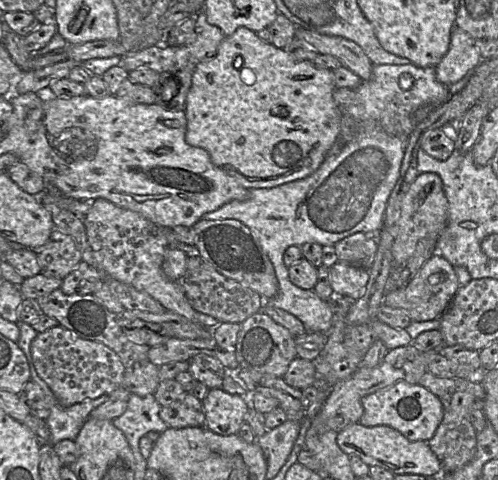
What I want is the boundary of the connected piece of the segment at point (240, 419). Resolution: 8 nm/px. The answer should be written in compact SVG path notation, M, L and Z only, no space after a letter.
M221 388L210 389L201 402L205 427L221 436L237 434L251 408L249 398L230 394Z

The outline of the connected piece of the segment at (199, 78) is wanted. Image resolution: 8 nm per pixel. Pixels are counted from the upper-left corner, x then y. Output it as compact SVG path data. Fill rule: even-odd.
M239 27L232 35L224 38L213 57L198 63L193 71L192 83L185 103L185 141L190 146L199 147L206 150L212 163L216 167L235 178L242 186L247 189L271 188L291 181L303 179L315 172L320 167L340 133L342 112L335 104L333 99L333 93L335 89L336 87L334 84L333 70L327 68L318 68L313 64L312 61L296 60L291 57L284 49L279 49L273 44L266 43L261 40L255 31L252 31L246 27ZM237 56L240 56L243 59L242 68L249 68L254 72L256 81L252 85L246 85L241 80L240 71L234 68L233 62Z

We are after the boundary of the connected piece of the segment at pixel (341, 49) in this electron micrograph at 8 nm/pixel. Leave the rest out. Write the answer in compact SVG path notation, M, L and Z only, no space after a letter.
M297 26L295 37L305 41L318 54L336 57L343 67L358 75L362 81L371 78L373 64L354 41L343 37L319 34Z

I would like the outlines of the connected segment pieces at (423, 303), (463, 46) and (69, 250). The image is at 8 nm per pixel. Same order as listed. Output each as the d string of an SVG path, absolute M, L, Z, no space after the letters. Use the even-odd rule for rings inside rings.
M435 252L404 287L388 292L383 304L404 310L413 322L430 321L441 317L459 287L454 266Z
M458 27L452 30L449 50L435 67L436 79L440 83L450 86L479 65L482 58L475 40Z
M54 229L49 241L38 251L38 262L43 275L63 280L82 261L73 239Z

